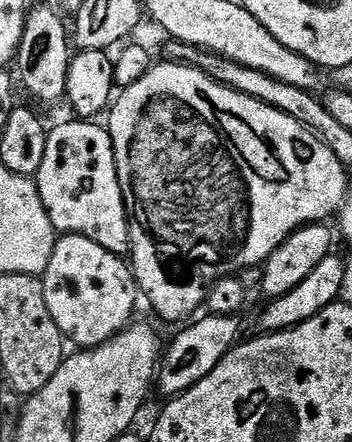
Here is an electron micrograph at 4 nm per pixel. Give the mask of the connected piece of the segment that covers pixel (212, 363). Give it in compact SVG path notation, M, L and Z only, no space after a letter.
M201 315L199 319L192 322L197 322L197 324L189 323L184 326L189 326L189 328L182 329L173 338L172 345L169 348L167 345L158 365L158 388L165 392L165 397L175 398L180 393L193 388L198 381L206 378L206 374L210 374L219 366L226 353L231 352L237 341L241 339L240 324L236 321L237 317L235 315L207 315Z

